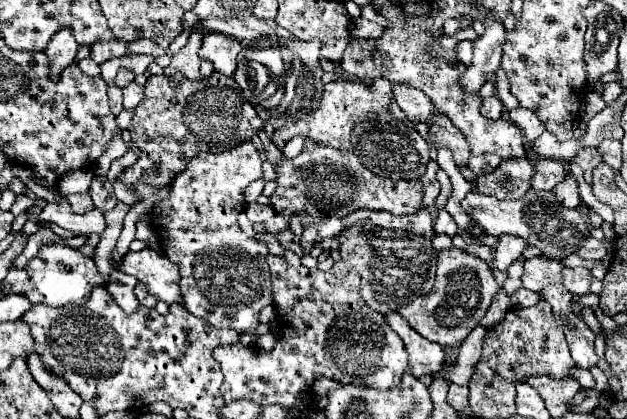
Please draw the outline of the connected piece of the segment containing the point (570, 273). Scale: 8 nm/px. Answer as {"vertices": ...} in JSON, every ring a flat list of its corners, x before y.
{"vertices":[[563,268,563,284,575,296,583,296,589,292,591,279,591,272,587,268]]}

